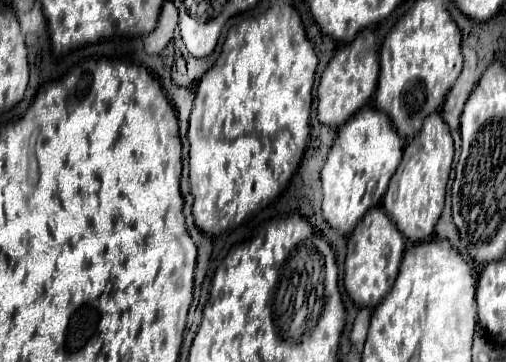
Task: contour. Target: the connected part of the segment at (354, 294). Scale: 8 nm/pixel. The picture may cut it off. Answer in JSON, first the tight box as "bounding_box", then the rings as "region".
{"bounding_box":[345,209,405,309],"region":[[[371,209],[367,217],[363,217],[363,225],[351,233],[347,241],[347,259],[345,259],[345,291],[353,299],[357,307],[375,309],[381,299],[389,293],[395,277],[399,273],[399,265],[405,251],[405,237],[391,225],[389,217],[379,209]]]}

